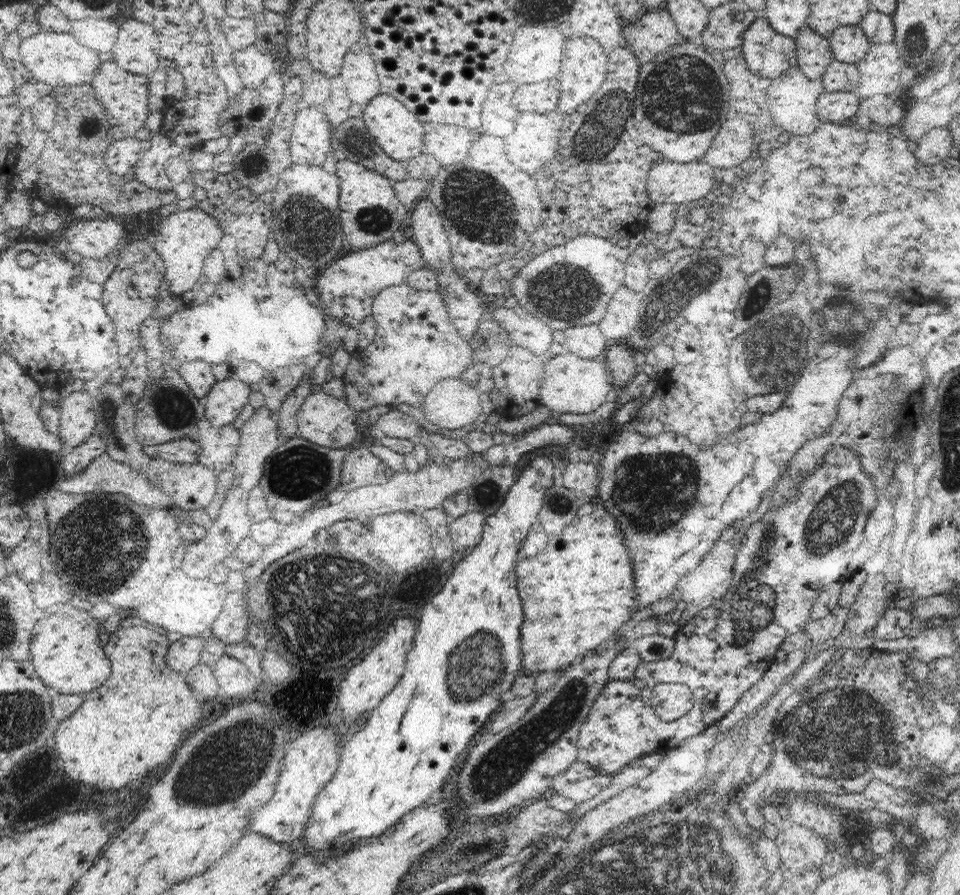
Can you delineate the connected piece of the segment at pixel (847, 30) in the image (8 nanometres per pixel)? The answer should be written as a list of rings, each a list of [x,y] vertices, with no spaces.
[[[857,25],[839,26],[828,39],[835,49],[834,60],[844,63],[862,60],[872,43]]]

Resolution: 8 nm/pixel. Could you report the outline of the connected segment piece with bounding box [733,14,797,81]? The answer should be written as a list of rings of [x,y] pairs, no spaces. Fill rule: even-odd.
[[[762,14],[744,32],[742,48],[733,58],[744,60],[759,80],[770,81],[797,66],[797,44],[794,37],[776,32]]]

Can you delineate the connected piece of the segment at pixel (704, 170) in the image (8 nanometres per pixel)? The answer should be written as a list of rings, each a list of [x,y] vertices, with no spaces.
[[[666,158],[655,161],[650,166],[650,175],[647,177],[649,187],[646,189],[646,196],[649,195],[652,202],[650,207],[683,207],[690,204],[691,201],[702,199],[702,196],[708,194],[708,190],[712,188],[712,176],[714,176],[713,166],[708,166],[704,160],[690,162],[690,164],[676,164]]]

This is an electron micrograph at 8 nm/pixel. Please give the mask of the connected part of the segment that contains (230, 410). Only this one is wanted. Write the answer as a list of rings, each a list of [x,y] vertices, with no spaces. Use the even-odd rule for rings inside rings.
[[[227,376],[226,380],[224,377],[218,379],[205,396],[205,418],[215,427],[235,424],[238,421],[234,420],[236,418],[236,400],[232,398],[232,394],[236,394],[236,376]]]

